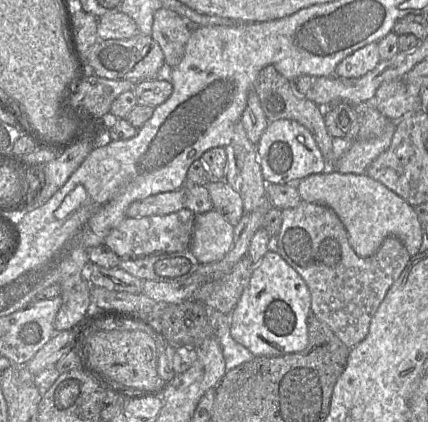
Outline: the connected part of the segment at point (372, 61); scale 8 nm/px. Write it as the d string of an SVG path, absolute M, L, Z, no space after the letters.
M372 42L344 58L336 67L334 75L343 78L359 78L372 71L381 59L377 42Z

